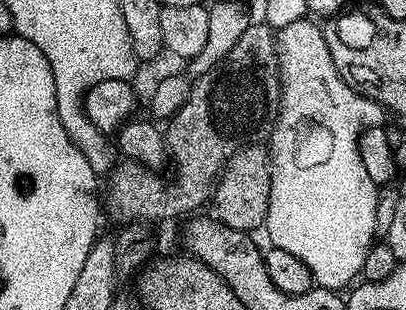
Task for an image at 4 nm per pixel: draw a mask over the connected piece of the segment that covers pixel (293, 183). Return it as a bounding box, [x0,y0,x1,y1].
[264,20,384,291]

